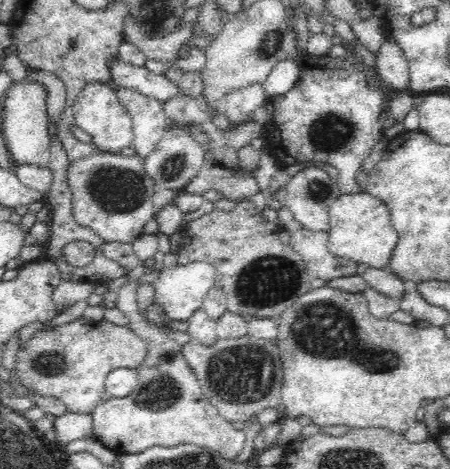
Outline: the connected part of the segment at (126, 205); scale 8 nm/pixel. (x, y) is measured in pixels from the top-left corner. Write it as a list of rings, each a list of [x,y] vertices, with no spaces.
[[[95,152],[71,162],[67,168],[67,180],[73,190],[73,218],[81,228],[91,228],[101,240],[109,244],[133,244],[143,236],[143,226],[155,214],[153,194],[159,188],[145,172],[141,158],[125,158],[113,152]]]

